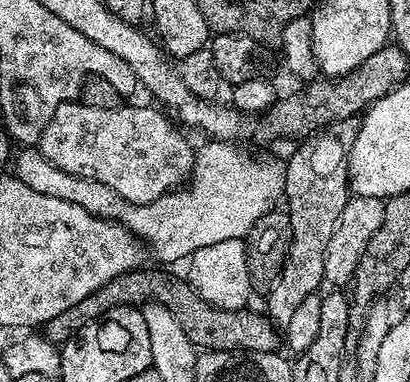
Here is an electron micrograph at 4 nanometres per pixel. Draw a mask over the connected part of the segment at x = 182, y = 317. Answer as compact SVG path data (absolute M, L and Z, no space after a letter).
M157 268L145 275L144 269L132 270L121 276L113 277L102 288L96 290L84 300L79 300L72 308L67 308L46 322L43 327L44 337L56 345L64 345L75 331L101 318L113 307L141 306L146 300L157 301L170 308L179 324L183 324L183 332L193 341L193 345L206 350L254 350L255 352L274 352L282 345L283 338L278 327L270 322L264 313L256 314L252 308L244 310L220 310L218 306L207 304L189 285L188 281L167 272L165 268Z

